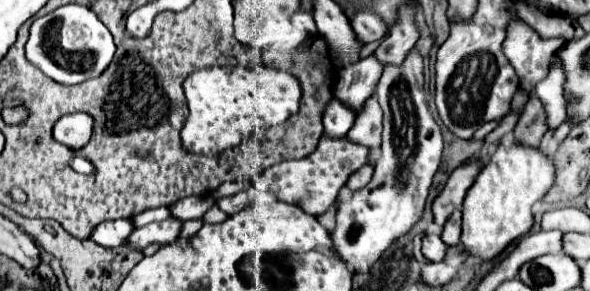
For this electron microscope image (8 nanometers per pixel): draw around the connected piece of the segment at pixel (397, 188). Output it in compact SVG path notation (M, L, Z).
M409 51L407 59L399 67L387 65L383 69L383 75L377 83L377 99L385 113L383 117L383 145L381 145L381 159L375 165L373 179L359 191L353 191L351 199L341 199L337 205L337 223L331 231L331 241L335 247L335 253L343 259L343 263L353 273L369 273L371 267L377 263L377 259L391 247L391 243L411 231L411 227L421 219L425 201L429 197L429 187L433 181L433 175L437 173L441 165L441 151L443 151L443 139L441 129L431 117L431 111L427 107L425 89L423 89L423 59L417 51Z

